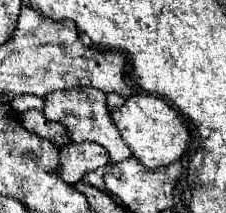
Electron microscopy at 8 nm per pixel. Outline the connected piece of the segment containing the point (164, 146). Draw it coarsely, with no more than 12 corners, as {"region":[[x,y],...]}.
{"region":[[137,94],[111,108],[121,138],[147,168],[169,166],[189,144],[183,118]]}

